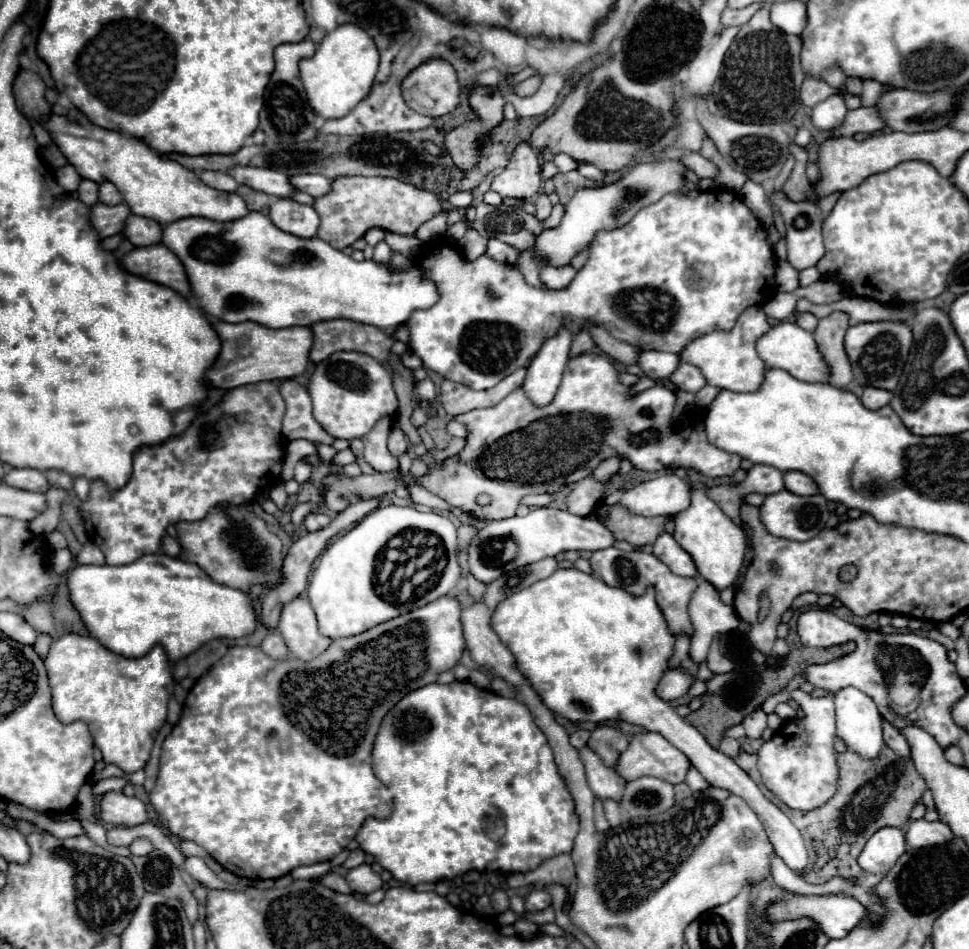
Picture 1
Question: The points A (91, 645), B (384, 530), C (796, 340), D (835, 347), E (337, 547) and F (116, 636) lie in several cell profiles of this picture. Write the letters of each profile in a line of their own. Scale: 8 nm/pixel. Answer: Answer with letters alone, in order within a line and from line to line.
A
B E
C
D
F

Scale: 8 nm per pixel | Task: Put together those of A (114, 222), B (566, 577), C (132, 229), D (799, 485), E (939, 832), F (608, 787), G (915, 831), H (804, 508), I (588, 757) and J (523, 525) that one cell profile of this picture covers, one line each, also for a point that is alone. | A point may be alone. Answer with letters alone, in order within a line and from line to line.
A
B
C
D
E G
F I
H
J

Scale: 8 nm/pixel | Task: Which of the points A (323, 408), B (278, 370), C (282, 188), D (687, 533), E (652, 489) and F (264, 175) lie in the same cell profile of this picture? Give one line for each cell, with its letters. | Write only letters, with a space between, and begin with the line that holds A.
A
B
C F
D
E

